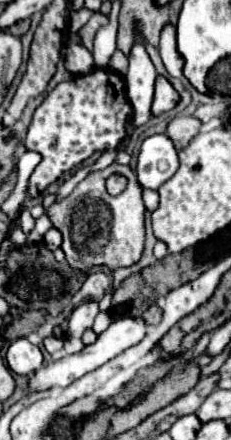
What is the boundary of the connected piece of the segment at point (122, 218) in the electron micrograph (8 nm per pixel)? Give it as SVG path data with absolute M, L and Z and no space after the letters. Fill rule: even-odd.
M112 163L102 171L92 171L66 199L50 205L46 215L62 233L62 249L70 267L88 271L88 267L106 265L116 271L120 267L132 267L140 261L144 249L144 211L146 207L142 201L142 187L138 185L136 175L128 165ZM110 175L124 175L128 179L126 189L116 197L108 195L106 191L106 179Z

